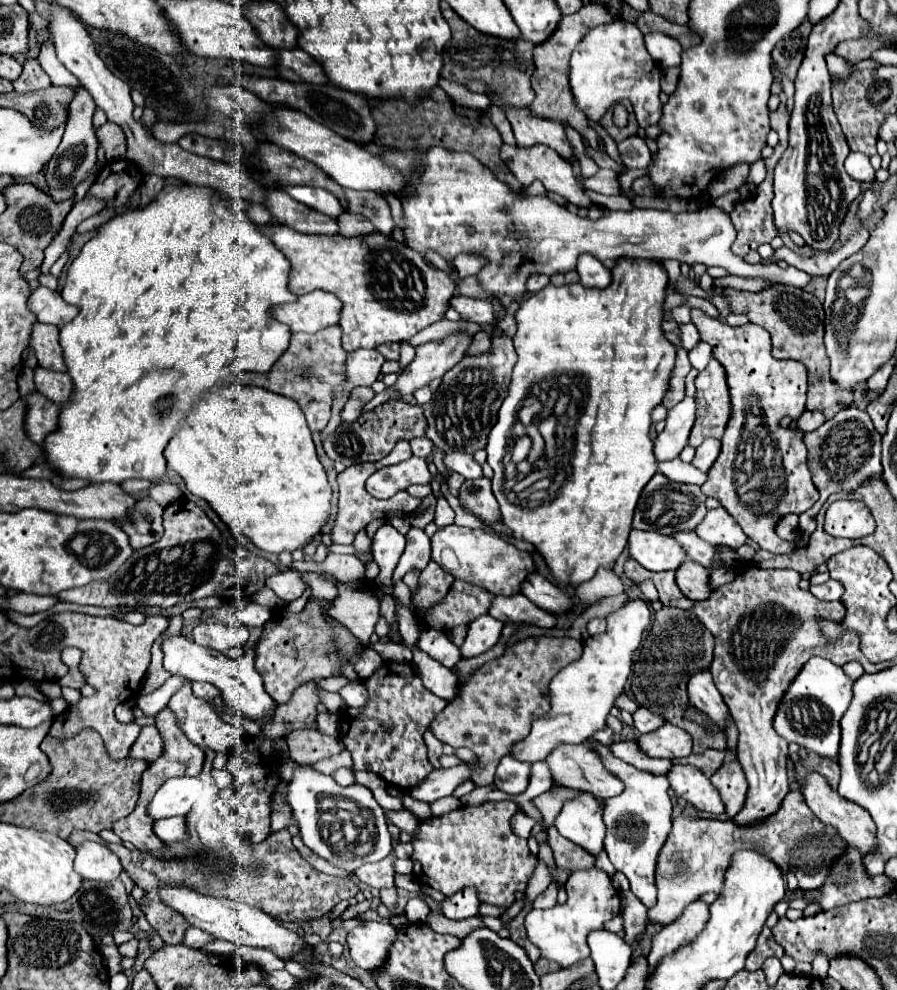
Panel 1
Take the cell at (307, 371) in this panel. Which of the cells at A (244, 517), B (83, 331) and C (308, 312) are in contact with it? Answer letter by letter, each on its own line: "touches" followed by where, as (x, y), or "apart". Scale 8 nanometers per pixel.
A: touches (280, 395)
B: touches (274, 362)
C: touches (315, 332)

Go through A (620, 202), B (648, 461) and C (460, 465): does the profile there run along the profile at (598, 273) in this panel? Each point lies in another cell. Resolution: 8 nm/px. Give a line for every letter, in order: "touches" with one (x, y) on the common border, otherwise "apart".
A: apart
B: touches (598, 288)
C: apart

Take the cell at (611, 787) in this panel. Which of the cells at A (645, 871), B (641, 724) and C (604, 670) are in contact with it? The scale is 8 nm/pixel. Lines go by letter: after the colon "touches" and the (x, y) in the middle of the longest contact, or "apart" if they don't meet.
A: touches (610, 771)
B: apart
C: touches (563, 744)

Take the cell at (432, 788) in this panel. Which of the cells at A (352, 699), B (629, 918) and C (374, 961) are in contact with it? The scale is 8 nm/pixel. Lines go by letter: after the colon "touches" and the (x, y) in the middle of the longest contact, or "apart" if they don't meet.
A: apart
B: apart
C: apart

